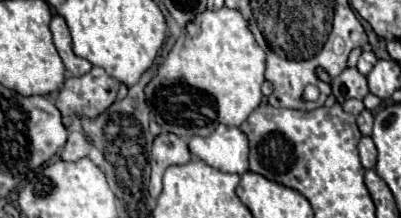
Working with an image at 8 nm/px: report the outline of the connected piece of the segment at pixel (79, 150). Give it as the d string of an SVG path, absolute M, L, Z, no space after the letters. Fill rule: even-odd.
M72 129L72 131L68 133L66 145L64 145L62 151L60 151L60 159L62 159L62 161L78 161L78 159L86 157L90 149L92 149L92 143L90 143L90 139L86 137L86 133Z

